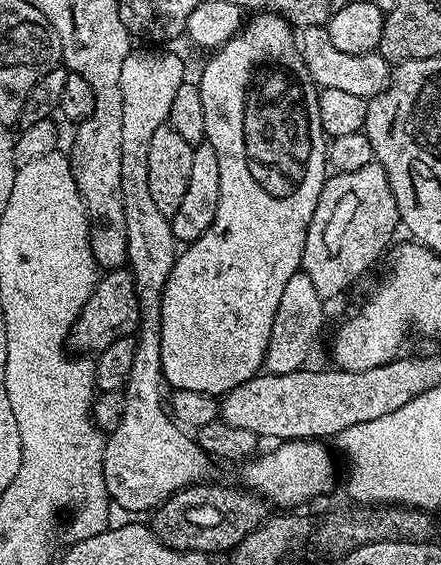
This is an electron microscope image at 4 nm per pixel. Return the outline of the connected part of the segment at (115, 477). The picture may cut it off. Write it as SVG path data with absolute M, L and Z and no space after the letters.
M150 49L154 51L138 51L131 50L128 57L124 57L124 69L120 69L120 93L124 93L124 121L122 121L122 131L120 140L120 189L122 190L122 200L124 201L124 221L126 222L126 236L128 237L128 245L126 246L126 257L128 260L128 270L134 276L134 284L136 285L136 293L138 294L138 308L142 314L142 322L139 323L136 332L136 357L132 361L132 373L128 373L128 381L124 388L124 421L120 421L120 426L112 432L109 432L106 448L104 449L104 461L102 462L102 476L106 482L106 493L110 496L115 508L123 507L126 511L142 511L146 507L146 503L150 509L157 508L159 503L175 495L177 491L183 491L184 488L197 484L198 479L206 471L206 462L208 456L202 447L198 444L197 438L191 437L183 428L174 422L167 404L164 402L164 391L162 395L162 387L164 388L164 380L162 378L162 362L160 361L160 309L162 308L162 290L168 281L168 277L172 273L172 265L174 260L180 254L179 244L172 233L172 225L170 224L170 216L160 213L156 201L152 201L152 192L148 186L148 149L152 149L152 133L156 133L156 129L167 126L170 110L172 109L172 97L176 97L176 89L180 89L180 85L187 78L186 67L182 64L182 59L178 55L173 55L170 51L162 51L166 49Z

